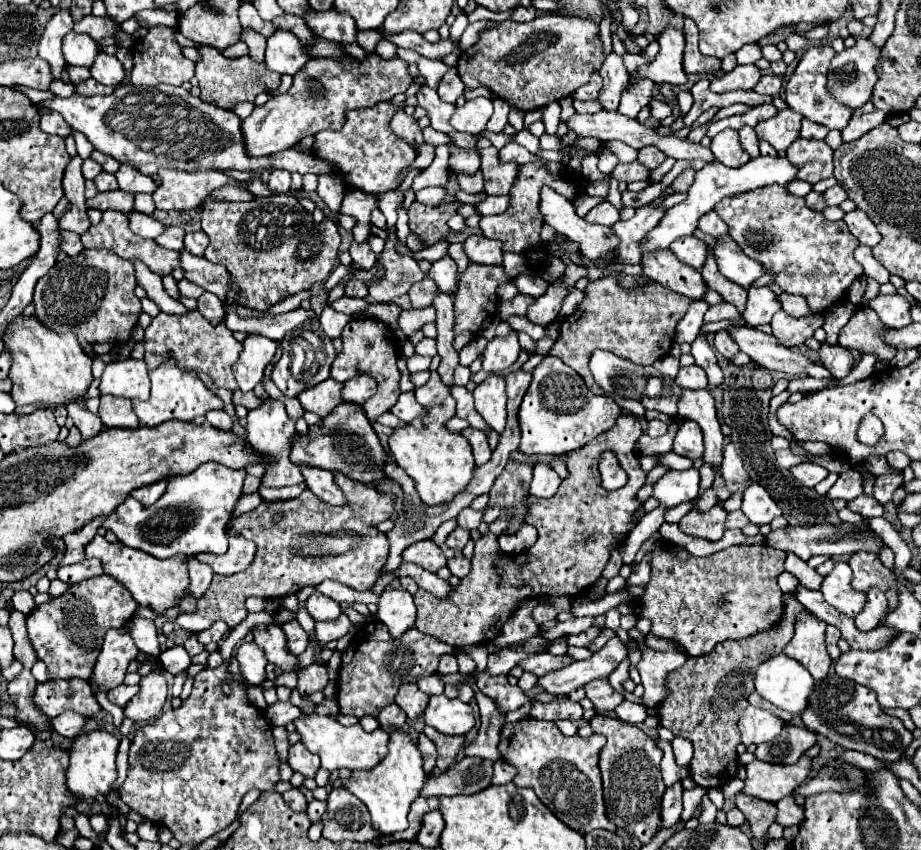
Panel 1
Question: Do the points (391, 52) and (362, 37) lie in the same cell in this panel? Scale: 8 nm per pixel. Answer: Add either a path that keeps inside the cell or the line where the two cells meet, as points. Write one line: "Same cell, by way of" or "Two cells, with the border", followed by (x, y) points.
Two cells, with the border (375, 51), (375, 48), (378, 46), (378, 43), (385, 36)

